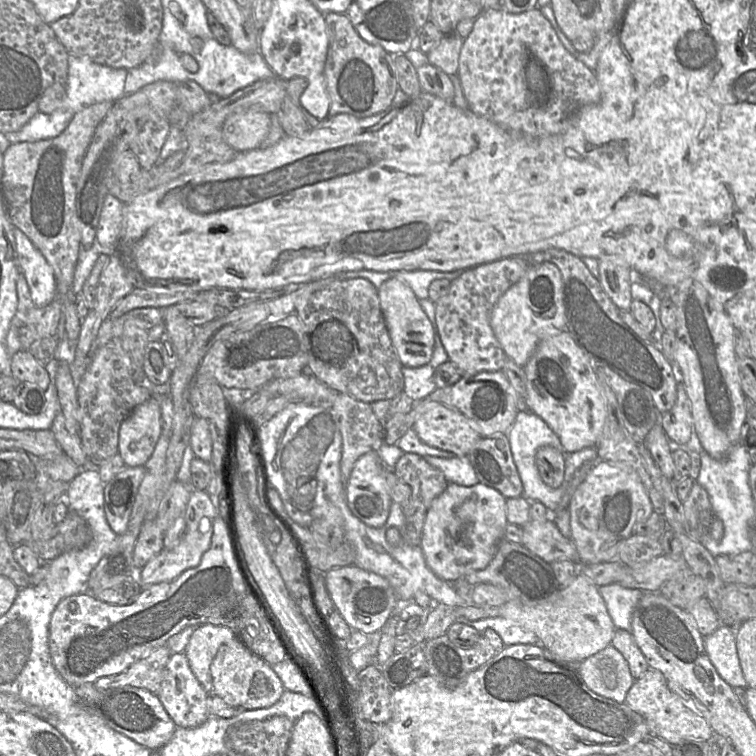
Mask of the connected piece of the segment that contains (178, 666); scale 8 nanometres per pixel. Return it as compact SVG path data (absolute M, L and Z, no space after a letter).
M185 652L170 655L157 696L176 727L194 728L210 717L207 707L209 694L191 670Z

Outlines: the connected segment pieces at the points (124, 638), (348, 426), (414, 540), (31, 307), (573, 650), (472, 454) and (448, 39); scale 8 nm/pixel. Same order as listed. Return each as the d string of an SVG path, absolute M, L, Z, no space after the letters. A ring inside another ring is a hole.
M232 488L227 490L224 500L232 517L227 524L219 516L215 519L211 545L196 567L186 570L172 581L143 589L136 601L130 605L112 605L99 600L90 592L69 596L58 603L49 623L49 647L56 670L69 685L76 687L94 683L99 678L125 671L157 648L167 645L170 637L186 627L205 624L205 618L223 600L235 595L247 595L248 591L252 591L236 545L237 529L233 519Z
M339 393L332 410L338 415L342 436L341 479L348 481L355 462L363 454L378 451L384 444L383 422L378 420L369 403Z
M409 452L400 457L393 473L411 491L408 501L403 504L405 539L413 546L420 546L427 511L434 499L444 492L448 481L424 457Z
M22 274L17 278L16 289L18 304L15 316L18 322L33 326L43 336L56 337L59 343L59 320L63 306L59 304L59 298L50 307L37 307Z
M581 573L564 587L559 598L551 603L531 607L507 599L500 606L480 606L471 601L464 607L455 607L455 611L472 621L498 616L512 619L522 628L534 632L540 645L568 663L580 663L611 645L617 629L598 586Z
M506 434L481 437L466 455L479 483L499 491L506 499L523 495L523 485Z
M456 33L445 35L436 47L426 54L429 64L447 75L457 75L460 51L466 37L460 37Z

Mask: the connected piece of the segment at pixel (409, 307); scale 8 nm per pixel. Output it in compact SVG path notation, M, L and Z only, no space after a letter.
M394 277L384 281L377 290L392 344L403 366L417 368L428 364L434 351L436 331L413 290Z

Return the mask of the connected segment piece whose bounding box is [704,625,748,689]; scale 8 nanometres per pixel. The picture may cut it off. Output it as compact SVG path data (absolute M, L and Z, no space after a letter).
M720 625L704 637L704 647L720 677L731 687L748 688L736 649L736 628Z

